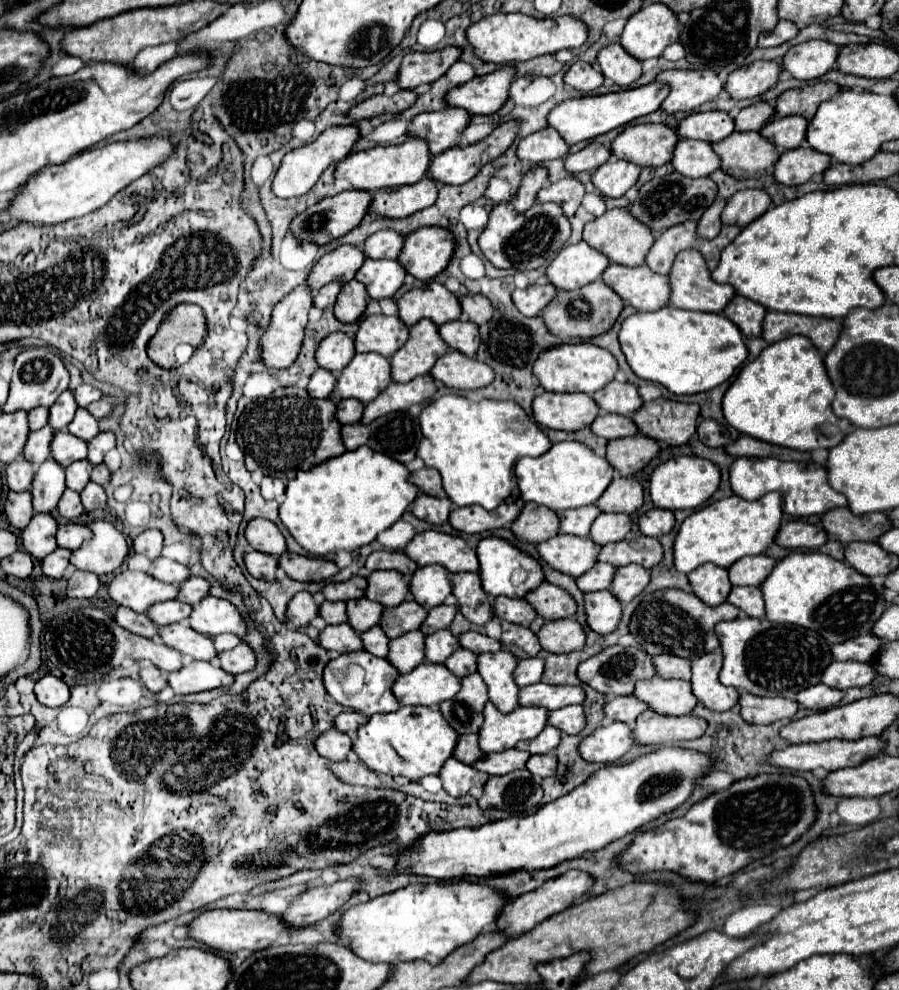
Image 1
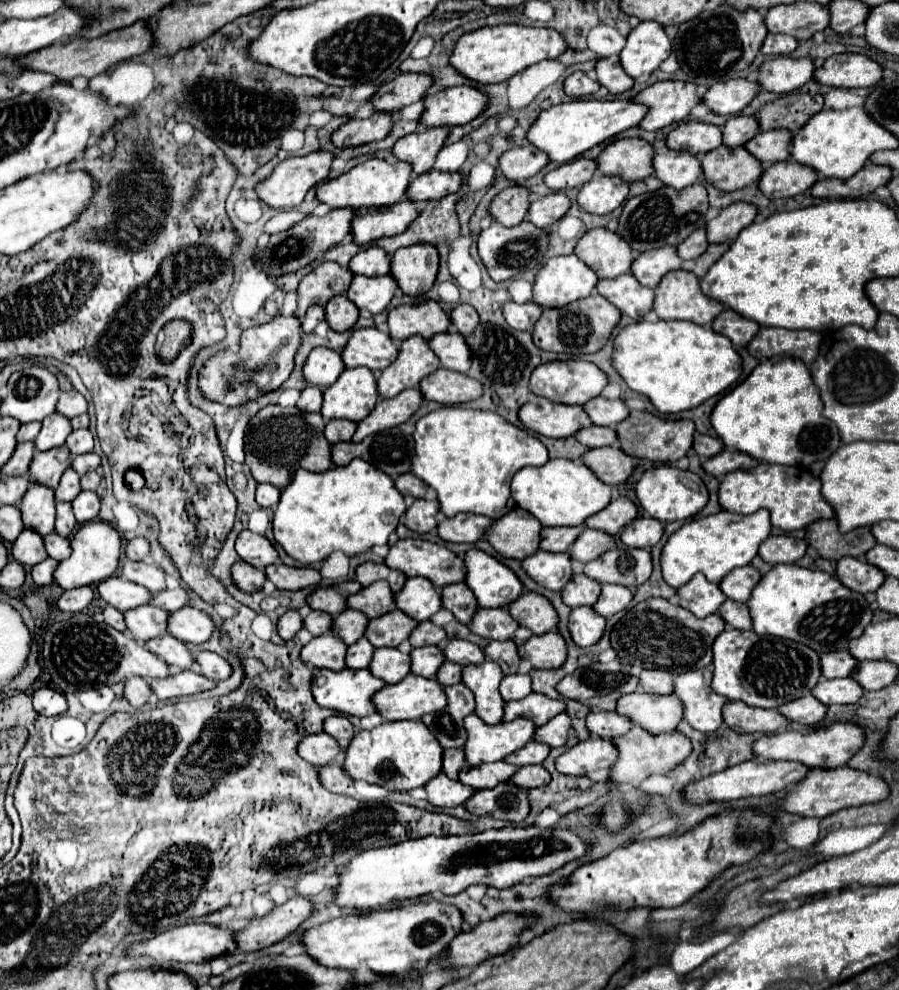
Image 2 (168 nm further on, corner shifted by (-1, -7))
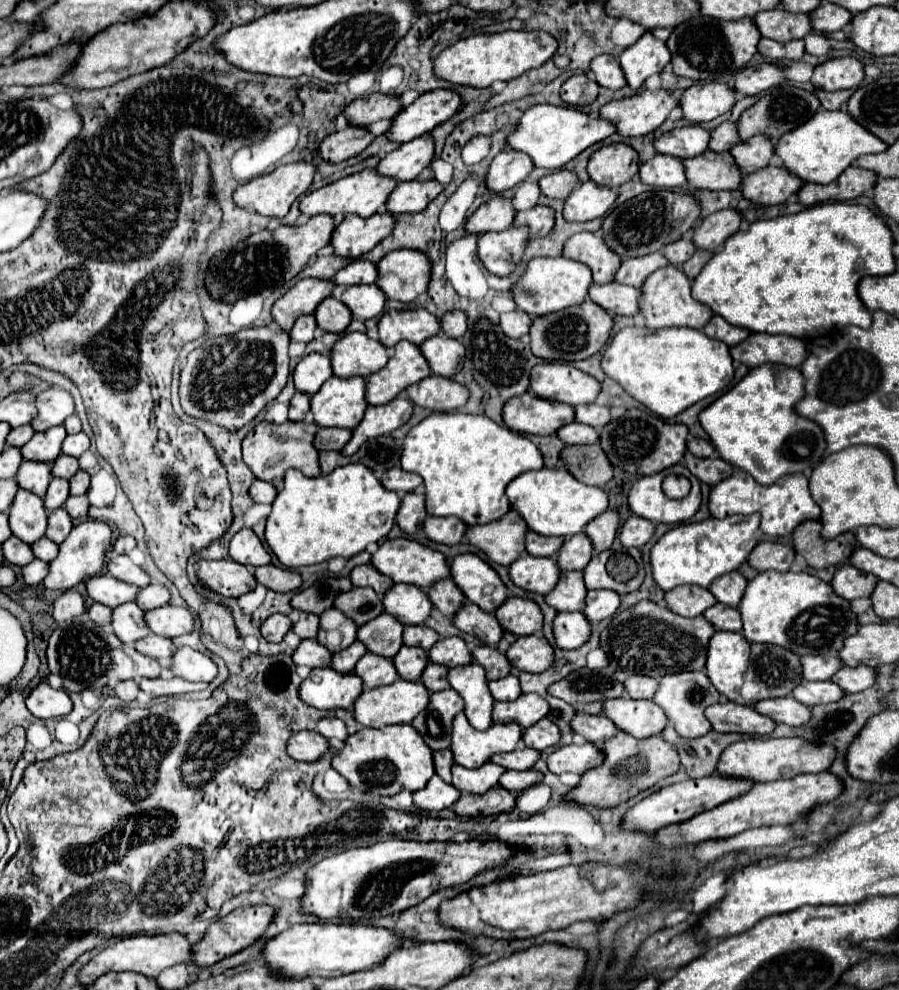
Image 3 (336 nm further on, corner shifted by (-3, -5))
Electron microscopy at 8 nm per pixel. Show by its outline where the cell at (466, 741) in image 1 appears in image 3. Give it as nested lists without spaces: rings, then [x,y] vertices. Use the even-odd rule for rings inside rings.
[[[449,749],[445,751],[433,751],[433,763],[435,763],[435,773],[445,781],[451,783],[451,765],[453,765],[453,753]]]

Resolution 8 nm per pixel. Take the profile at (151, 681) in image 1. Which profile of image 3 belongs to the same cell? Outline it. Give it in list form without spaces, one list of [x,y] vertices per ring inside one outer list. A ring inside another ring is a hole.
[[[123,681],[123,683],[117,683],[117,685],[113,687],[113,691],[115,691],[115,695],[117,695],[121,701],[125,701],[125,703],[133,701],[133,699],[137,697],[137,693],[139,693],[135,681]]]

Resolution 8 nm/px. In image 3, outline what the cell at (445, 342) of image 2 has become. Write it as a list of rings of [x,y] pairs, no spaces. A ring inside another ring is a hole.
[[[441,333],[423,341],[419,345],[419,351],[427,359],[431,373],[441,377],[453,377],[455,373],[459,373],[465,359],[465,349],[461,349],[461,343]]]

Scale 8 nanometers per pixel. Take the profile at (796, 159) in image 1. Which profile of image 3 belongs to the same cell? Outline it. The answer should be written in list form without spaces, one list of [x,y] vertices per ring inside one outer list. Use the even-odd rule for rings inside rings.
[[[765,167],[761,171],[749,173],[741,181],[741,193],[755,205],[779,205],[785,203],[789,195],[797,193],[803,181],[793,177],[787,169]]]

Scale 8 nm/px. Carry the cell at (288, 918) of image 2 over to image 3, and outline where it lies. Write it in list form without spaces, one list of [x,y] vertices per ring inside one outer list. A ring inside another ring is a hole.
[[[255,905],[255,907],[239,907],[235,911],[231,911],[229,915],[217,919],[215,923],[211,923],[207,927],[207,931],[203,933],[203,937],[191,947],[191,953],[193,953],[193,963],[197,967],[209,967],[245,947],[249,947],[271,923],[273,919],[273,907],[269,905]]]

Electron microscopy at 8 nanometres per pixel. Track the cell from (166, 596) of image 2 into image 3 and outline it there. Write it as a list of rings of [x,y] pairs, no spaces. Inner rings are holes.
[[[149,583],[147,587],[139,589],[139,593],[137,593],[137,597],[135,597],[135,603],[137,603],[141,609],[161,607],[161,605],[169,603],[169,591],[167,591],[163,585]]]

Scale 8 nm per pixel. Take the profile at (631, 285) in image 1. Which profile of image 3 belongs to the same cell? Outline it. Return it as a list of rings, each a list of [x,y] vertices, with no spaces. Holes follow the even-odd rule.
[[[593,283],[589,287],[589,297],[597,305],[601,305],[607,313],[611,315],[635,315],[639,313],[639,289],[627,287],[627,285],[617,285],[605,283],[597,285]]]

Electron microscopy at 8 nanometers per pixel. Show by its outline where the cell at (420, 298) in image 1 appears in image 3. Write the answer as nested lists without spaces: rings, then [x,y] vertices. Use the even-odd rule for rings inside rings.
[[[427,309],[389,311],[379,319],[379,341],[385,347],[393,347],[403,339],[413,345],[421,345],[439,331],[439,321]]]

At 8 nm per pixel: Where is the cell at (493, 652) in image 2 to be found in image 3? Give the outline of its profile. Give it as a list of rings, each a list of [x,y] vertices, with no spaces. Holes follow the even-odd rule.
[[[487,645],[475,647],[475,649],[471,651],[471,657],[473,657],[473,661],[477,661],[477,663],[485,669],[487,681],[501,679],[501,677],[509,675],[509,671],[511,671],[509,661],[507,661],[505,655],[501,655],[495,647],[487,647]]]

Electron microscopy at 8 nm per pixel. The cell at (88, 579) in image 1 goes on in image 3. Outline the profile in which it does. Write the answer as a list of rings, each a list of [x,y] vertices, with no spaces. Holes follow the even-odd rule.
[[[75,589],[63,591],[53,603],[53,619],[57,625],[69,623],[83,613],[85,613],[85,601]]]

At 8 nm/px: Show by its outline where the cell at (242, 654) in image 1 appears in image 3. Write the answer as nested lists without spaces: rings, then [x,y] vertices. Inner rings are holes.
[[[177,647],[177,651],[171,657],[171,671],[175,677],[187,681],[209,683],[217,675],[217,665],[207,655],[191,647]]]

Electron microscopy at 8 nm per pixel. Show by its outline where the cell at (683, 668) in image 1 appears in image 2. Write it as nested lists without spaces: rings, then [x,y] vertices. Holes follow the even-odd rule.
[[[645,669],[641,675],[641,689],[655,695],[669,695],[673,693],[673,675],[665,669]]]

